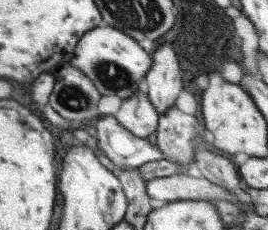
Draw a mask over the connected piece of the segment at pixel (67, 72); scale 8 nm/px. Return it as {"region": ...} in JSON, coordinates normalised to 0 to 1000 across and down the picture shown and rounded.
{"region":[[[246,274],[198,317],[205,357],[175,452],[216,491],[216,504],[272,530],[276,552],[306,522],[343,522],[373,504],[362,452],[377,409],[306,309]]]}

